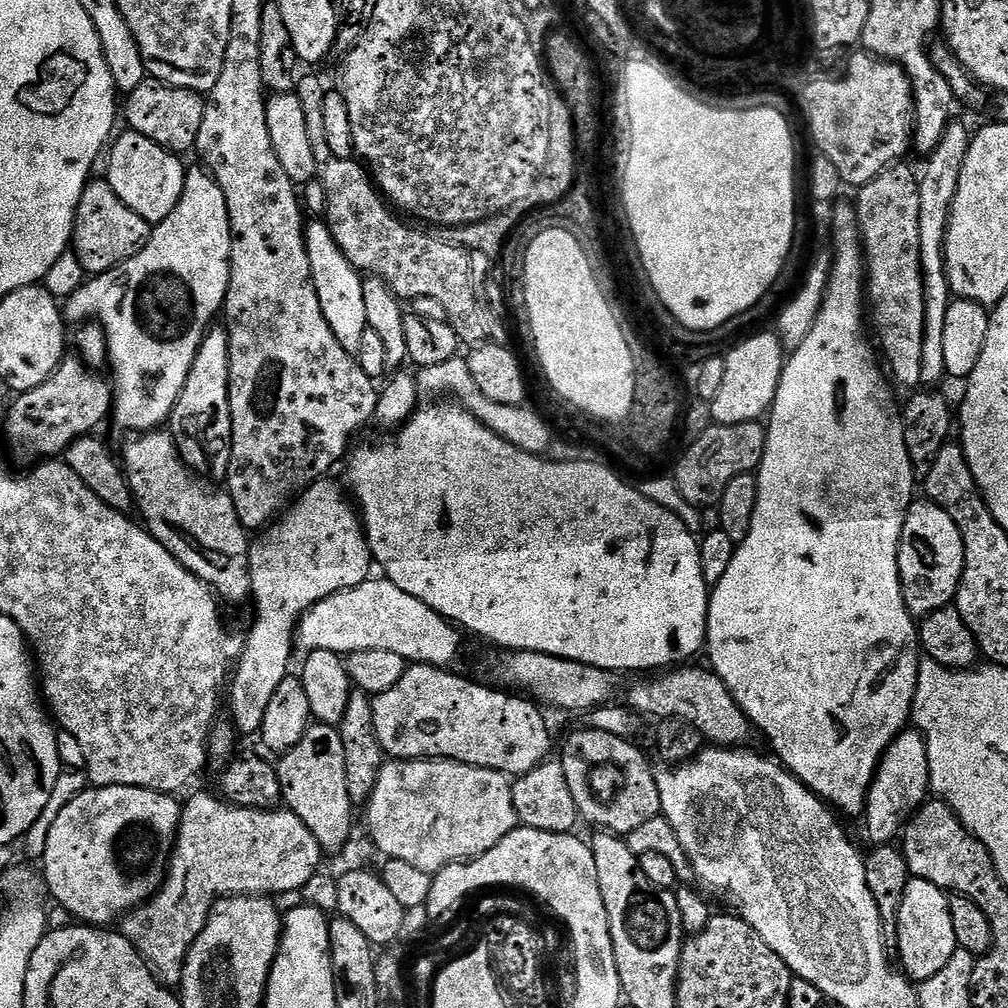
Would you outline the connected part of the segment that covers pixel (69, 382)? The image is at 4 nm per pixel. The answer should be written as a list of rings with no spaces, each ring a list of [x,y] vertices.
[[[65,355],[42,386],[15,397],[8,412],[8,444],[13,454],[31,462],[56,458],[67,453],[73,440],[95,433],[96,427],[109,419],[114,407],[113,385],[105,377],[104,380],[79,355]]]

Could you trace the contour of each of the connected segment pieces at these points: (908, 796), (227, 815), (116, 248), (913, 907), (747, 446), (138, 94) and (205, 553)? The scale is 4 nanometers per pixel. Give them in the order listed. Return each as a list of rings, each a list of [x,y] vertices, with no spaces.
[[[905,730],[884,751],[876,767],[876,777],[868,787],[868,802],[862,813],[864,828],[876,846],[888,846],[901,835],[912,813],[930,796],[930,770],[924,737],[915,730]]]
[[[196,792],[187,801],[183,801],[180,810],[180,829],[176,835],[176,843],[172,846],[172,854],[168,861],[168,875],[164,877],[164,884],[160,887],[159,892],[152,897],[151,900],[143,903],[138,908],[133,908],[131,912],[127,913],[119,921],[119,931],[124,933],[124,936],[136,948],[136,952],[144,961],[147,962],[148,967],[151,968],[156,979],[165,986],[179,985],[182,978],[182,970],[186,962],[186,954],[190,950],[190,946],[194,942],[194,938],[198,938],[198,934],[202,934],[202,930],[208,921],[210,910],[216,905],[217,900],[222,900],[226,896],[266,896],[271,897],[272,892],[294,892],[299,893],[301,889],[306,886],[306,882],[310,878],[321,871],[320,859],[322,853],[318,842],[314,838],[314,834],[310,834],[310,830],[302,822],[302,818],[298,818],[287,810],[254,810],[253,808],[240,808],[237,804],[229,804],[227,800],[221,798],[219,795],[211,796],[208,792]]]
[[[92,178],[82,190],[82,198],[78,202],[70,248],[85,273],[101,276],[102,273],[138,254],[138,250],[146,246],[152,230],[153,225],[134,214],[134,210],[130,210],[130,206],[126,206],[126,202],[122,202],[122,198],[114,194],[107,179]]]
[[[909,879],[902,894],[902,902],[896,915],[896,948],[900,951],[900,964],[905,976],[913,982],[934,978],[957,950],[954,926],[950,919],[950,896],[934,882]]]
[[[755,420],[741,424],[713,423],[711,428],[707,428],[701,436],[691,441],[692,445],[676,464],[674,479],[682,498],[698,509],[717,507],[724,487],[730,481],[747,472],[755,473],[759,469],[767,441],[767,427]]]
[[[145,78],[137,88],[127,93],[122,104],[122,116],[131,131],[150,138],[168,152],[177,154],[191,153],[196,146],[198,130],[202,130],[202,114],[205,97],[189,88],[179,88],[173,84],[164,84],[161,80]]]
[[[153,430],[132,439],[136,440],[130,441],[124,448],[122,467],[132,488],[138,512],[140,508],[141,514],[144,515],[143,523],[152,537],[162,542],[162,546],[166,546],[166,550],[170,550],[170,554],[178,558],[182,567],[190,570],[190,574],[194,574],[203,584],[208,585],[225,605],[247,601],[252,595],[248,553],[250,532],[238,520],[238,510],[234,508],[230,494],[223,487],[215,488],[210,481],[200,477],[203,475],[189,468],[180,457],[180,451],[167,431]]]

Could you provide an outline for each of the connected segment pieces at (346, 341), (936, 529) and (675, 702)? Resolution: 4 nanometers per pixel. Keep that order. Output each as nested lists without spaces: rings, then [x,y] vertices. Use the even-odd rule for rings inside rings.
[[[313,219],[305,227],[304,241],[306,254],[310,258],[310,274],[314,290],[318,294],[318,303],[322,305],[322,314],[330,325],[330,330],[334,330],[334,338],[342,342],[346,351],[355,354],[358,345],[362,343],[362,334],[366,334],[368,329],[366,306],[362,295],[364,276],[352,265],[350,258],[342,254],[342,246],[334,242],[334,234],[330,234],[323,219]]]
[[[917,499],[908,508],[906,522],[902,526],[902,538],[898,546],[898,570],[900,571],[902,598],[913,617],[923,618],[932,612],[937,612],[939,608],[949,607],[955,601],[963,569],[962,534],[958,534],[958,526],[954,526],[954,518],[950,518],[950,514],[946,514],[946,510],[942,510],[931,500]]]
[[[680,666],[675,670],[665,671],[663,674],[656,674],[652,684],[644,680],[636,684],[628,692],[627,707],[641,717],[656,716],[665,720],[685,720],[690,722],[700,731],[701,736],[709,745],[718,748],[735,748],[744,750],[754,737],[752,723],[746,718],[746,714],[734,702],[732,691],[718,678],[718,674],[712,671],[711,667],[688,668],[692,666]]]

